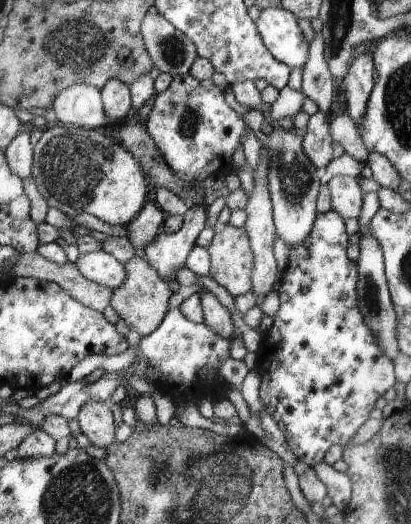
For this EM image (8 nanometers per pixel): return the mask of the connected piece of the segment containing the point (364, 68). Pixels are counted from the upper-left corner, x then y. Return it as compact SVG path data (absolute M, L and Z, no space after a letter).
M369 55L355 56L350 63L347 75L340 84L347 102L345 113L352 118L358 126L366 112L374 84L375 64Z

